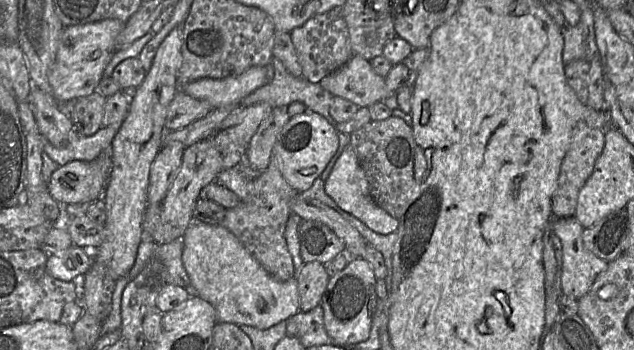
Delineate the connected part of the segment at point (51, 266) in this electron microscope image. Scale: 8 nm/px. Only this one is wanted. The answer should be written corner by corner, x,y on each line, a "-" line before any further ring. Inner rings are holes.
73,244
62,252
48,254
46,263
47,272
54,278
62,281
75,281
76,276
84,275
90,268
92,263
92,250
85,249

